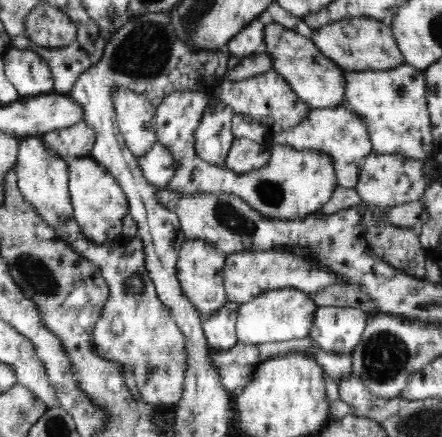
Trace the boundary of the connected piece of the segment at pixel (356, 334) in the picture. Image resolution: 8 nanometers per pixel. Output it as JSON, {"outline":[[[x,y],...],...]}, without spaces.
{"outline":[[[318,307],[309,337],[326,352],[351,354],[373,315],[356,308]]]}

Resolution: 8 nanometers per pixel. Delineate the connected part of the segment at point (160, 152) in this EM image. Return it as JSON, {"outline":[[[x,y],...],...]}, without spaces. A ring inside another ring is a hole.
{"outline":[[[158,141],[148,149],[146,154],[137,157],[137,163],[146,180],[156,186],[164,187],[175,175],[175,160],[172,153]]]}

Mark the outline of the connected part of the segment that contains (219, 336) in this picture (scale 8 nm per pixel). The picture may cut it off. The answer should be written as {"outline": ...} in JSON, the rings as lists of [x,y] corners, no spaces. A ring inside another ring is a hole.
{"outline":[[[228,303],[202,323],[210,350],[228,351],[239,343],[235,325],[239,306]]]}

